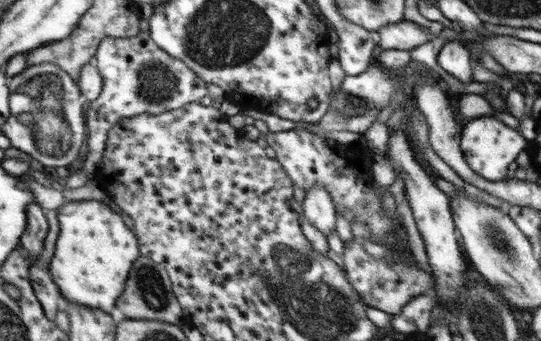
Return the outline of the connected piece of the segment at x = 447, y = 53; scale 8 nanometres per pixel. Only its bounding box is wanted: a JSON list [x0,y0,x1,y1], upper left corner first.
[437,40,473,84]

